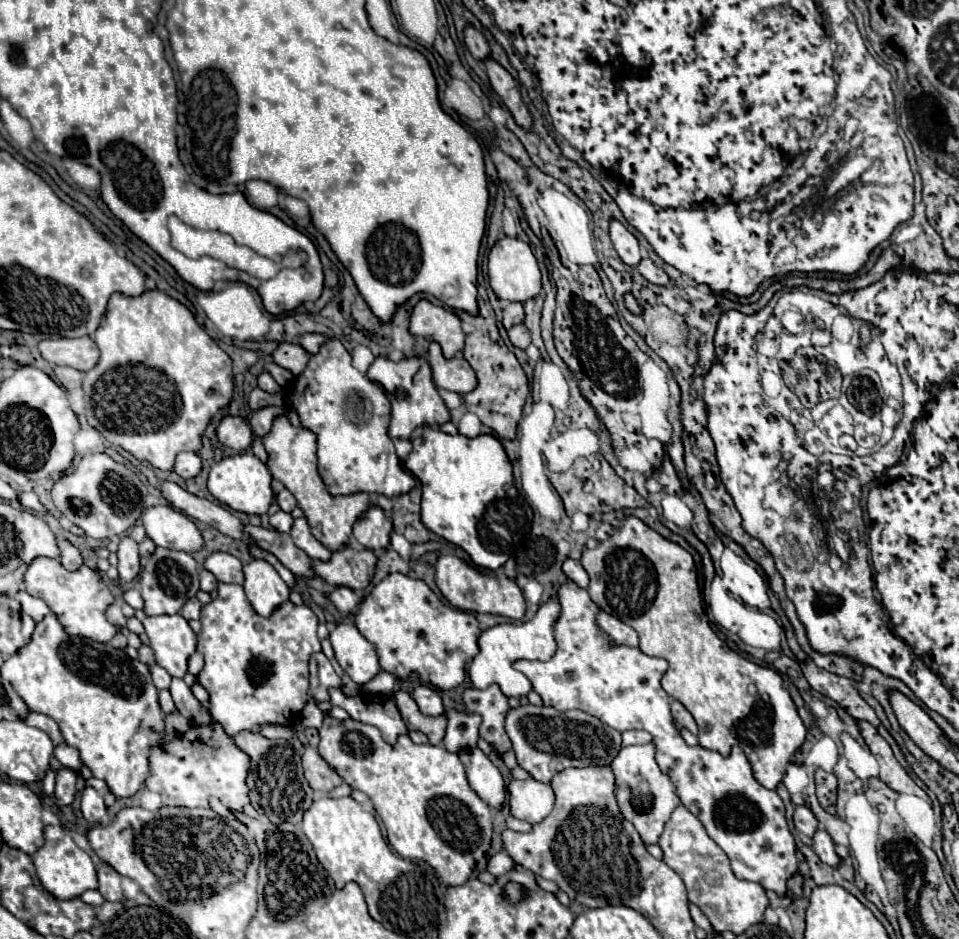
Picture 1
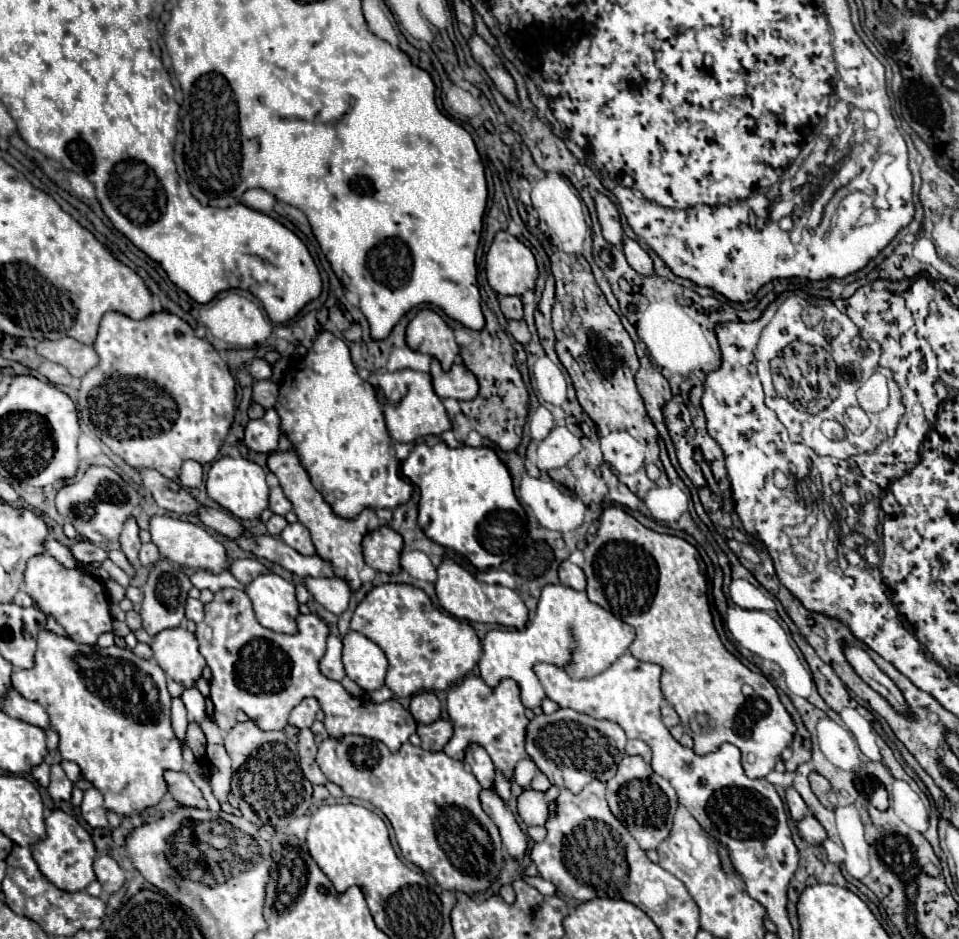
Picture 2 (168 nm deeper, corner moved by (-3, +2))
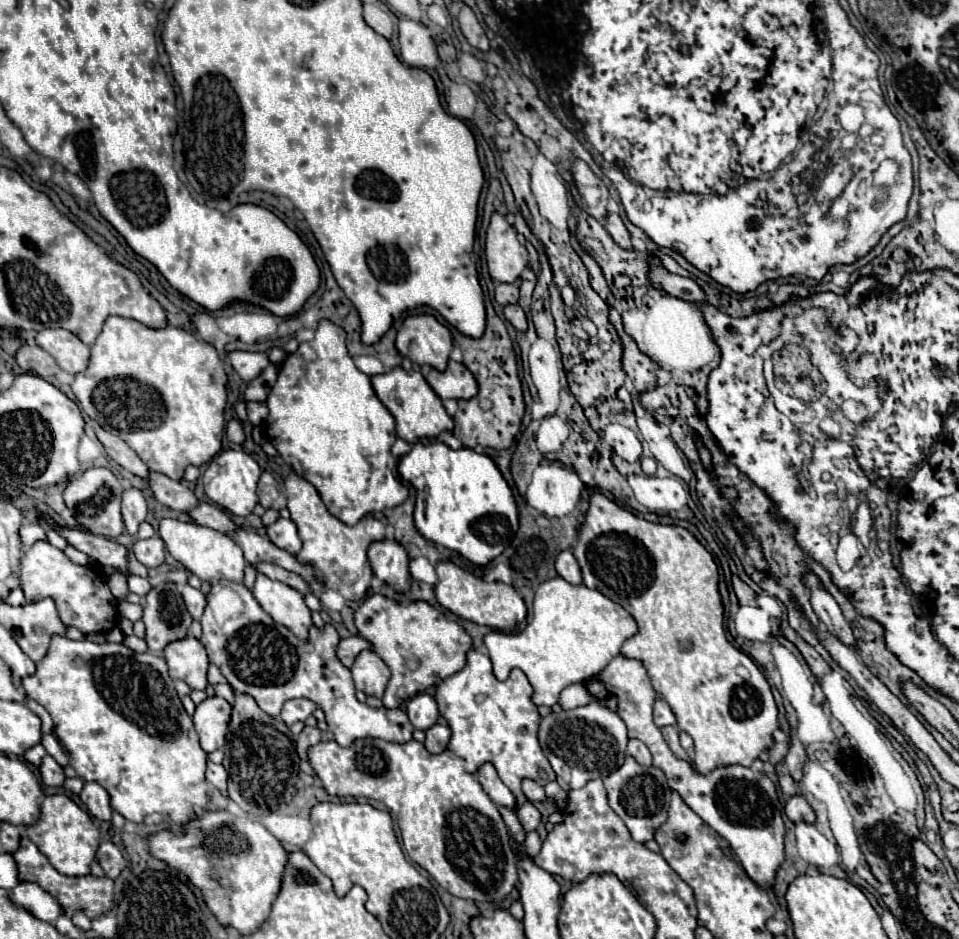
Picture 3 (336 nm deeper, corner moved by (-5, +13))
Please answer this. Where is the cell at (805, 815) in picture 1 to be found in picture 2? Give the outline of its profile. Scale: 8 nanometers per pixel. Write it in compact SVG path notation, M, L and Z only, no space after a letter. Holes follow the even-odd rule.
M792 785L786 787L786 803L788 803L792 821L800 821L808 813L808 805L804 805L804 799L796 793L796 789Z

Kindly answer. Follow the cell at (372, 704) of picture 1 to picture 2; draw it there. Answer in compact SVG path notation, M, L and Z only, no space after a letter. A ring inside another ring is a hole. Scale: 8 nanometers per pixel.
M220 589L214 593L214 599L204 605L204 621L198 623L196 639L200 645L200 653L204 655L208 667L212 669L212 683L210 683L210 699L214 703L214 717L222 731L228 731L236 725L236 711L244 711L262 731L280 731L288 723L290 711L306 697L314 697L324 711L324 727L330 737L344 737L344 735L362 735L368 739L382 741L392 753L396 753L402 743L408 741L412 733L416 733L416 721L412 715L396 701L390 699L386 703L372 703L370 699L356 699L346 693L346 689L328 677L322 675L318 661L324 657L326 639L330 635L328 625L316 615L300 615L298 617L298 635L282 635L274 633L272 629L262 627L252 611L252 603L246 591L238 589Z

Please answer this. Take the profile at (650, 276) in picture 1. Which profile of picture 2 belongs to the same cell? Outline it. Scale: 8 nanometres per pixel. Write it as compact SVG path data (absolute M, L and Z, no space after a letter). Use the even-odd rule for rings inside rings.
M624 237L624 243L622 243L622 251L626 255L626 261L628 265L642 273L642 275L650 275L652 273L652 259L648 257L648 253L634 241L634 239L628 239Z

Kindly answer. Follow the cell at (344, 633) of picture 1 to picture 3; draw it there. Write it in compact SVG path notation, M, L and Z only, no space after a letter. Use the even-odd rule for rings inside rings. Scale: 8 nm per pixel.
M362 650L354 660L352 676L358 690L362 690L364 694L382 696L390 678L390 668L374 650Z

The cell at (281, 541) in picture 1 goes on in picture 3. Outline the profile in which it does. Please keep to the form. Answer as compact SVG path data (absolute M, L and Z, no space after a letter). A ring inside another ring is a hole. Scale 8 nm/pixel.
M152 472L148 484L156 500L160 500L164 506L170 506L174 510L194 510L200 504L196 494L186 484L178 480L170 480L164 474Z

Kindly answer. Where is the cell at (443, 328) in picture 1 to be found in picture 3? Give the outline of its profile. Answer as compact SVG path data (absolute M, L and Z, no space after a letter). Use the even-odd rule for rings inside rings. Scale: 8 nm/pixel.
M432 314L408 316L398 330L396 348L416 364L430 364L436 370L446 370L452 350L452 334Z

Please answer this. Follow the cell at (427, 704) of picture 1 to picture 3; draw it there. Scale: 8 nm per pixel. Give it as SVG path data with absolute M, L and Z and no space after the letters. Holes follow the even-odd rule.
M420 692L408 700L406 714L408 714L410 722L414 724L414 728L428 730L430 726L434 726L438 722L438 716L440 716L438 714L438 702L432 694Z

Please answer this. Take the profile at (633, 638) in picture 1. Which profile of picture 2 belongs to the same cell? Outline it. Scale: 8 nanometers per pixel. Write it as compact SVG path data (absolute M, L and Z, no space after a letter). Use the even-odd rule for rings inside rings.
M560 583L558 585L546 585L540 593L540 599L538 599L536 617L530 625L526 625L526 629L522 629L522 631L518 631L518 629L494 629L484 637L484 641L482 641L484 651L482 651L482 657L478 661L480 677L490 687L496 687L506 677L518 681L524 707L536 709L536 707L540 707L540 703L546 697L536 673L532 671L536 663L550 663L550 665L562 667L572 679L588 679L588 677L602 673L604 669L608 669L608 665L612 665L620 655L624 655L628 651L632 641L634 641L634 629L630 625L626 625L624 621L616 619L610 611L592 603L584 591L574 591L574 589L564 587Z

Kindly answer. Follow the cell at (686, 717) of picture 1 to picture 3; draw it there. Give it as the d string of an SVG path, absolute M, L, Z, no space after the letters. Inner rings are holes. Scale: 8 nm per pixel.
M658 698L656 704L654 704L654 722L656 722L660 728L676 722L676 714L672 712L672 708L668 706L668 702L666 702L664 698Z

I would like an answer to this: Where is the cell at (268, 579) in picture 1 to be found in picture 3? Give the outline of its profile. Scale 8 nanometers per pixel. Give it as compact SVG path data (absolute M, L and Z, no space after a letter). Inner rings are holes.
M258 574L252 594L264 608L264 612L268 612L274 618L274 622L284 624L298 638L306 640L312 618L302 594L296 588L278 580L270 580L264 574Z

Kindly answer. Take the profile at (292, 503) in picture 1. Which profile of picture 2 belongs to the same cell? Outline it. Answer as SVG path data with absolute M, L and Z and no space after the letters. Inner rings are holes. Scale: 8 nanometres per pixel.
M274 487L270 489L270 499L268 499L268 509L276 515L286 515L292 509L292 503L286 499L286 495L282 493L282 487Z

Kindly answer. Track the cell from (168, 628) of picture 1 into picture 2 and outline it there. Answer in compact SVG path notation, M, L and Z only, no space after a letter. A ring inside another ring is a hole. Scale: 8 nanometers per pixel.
M184 627L166 629L154 637L152 651L154 659L172 681L180 683L186 689L196 687L206 661L198 651L194 633L188 633Z

